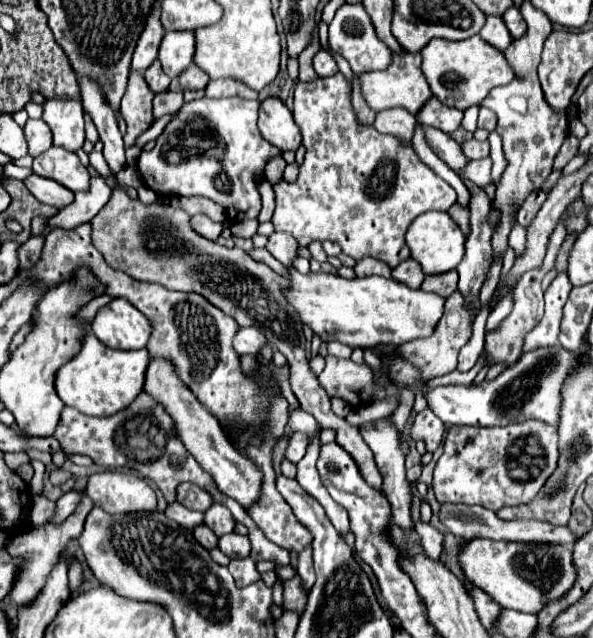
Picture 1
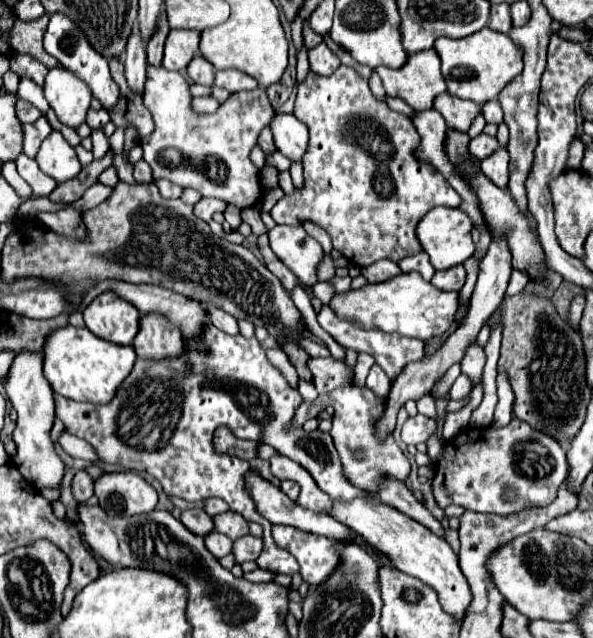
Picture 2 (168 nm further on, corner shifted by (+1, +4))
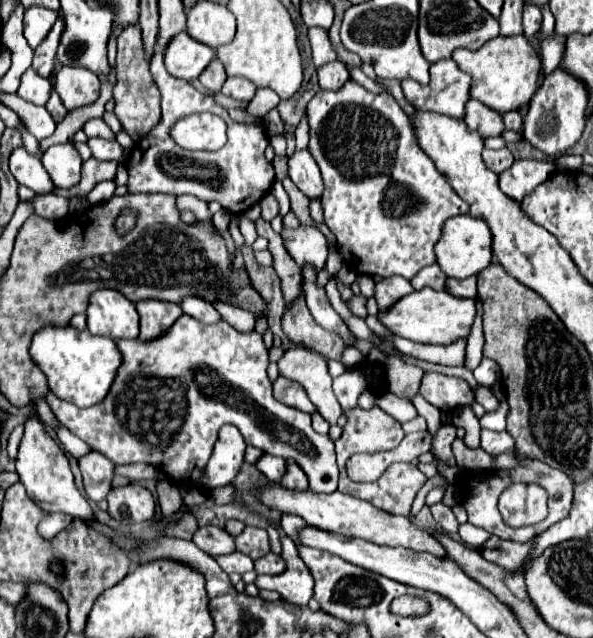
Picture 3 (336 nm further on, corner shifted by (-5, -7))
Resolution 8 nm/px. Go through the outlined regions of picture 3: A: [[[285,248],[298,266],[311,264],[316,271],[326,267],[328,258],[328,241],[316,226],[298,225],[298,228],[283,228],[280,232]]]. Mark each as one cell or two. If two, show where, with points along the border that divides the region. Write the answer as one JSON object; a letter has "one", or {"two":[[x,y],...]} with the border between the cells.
{"A":"one"}

